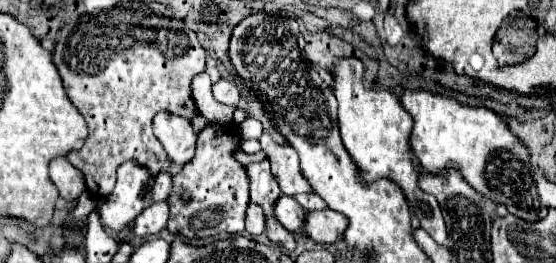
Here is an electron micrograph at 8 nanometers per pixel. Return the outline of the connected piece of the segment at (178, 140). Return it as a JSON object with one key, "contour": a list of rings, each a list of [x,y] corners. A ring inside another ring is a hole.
{"contour":[[[159,112],[153,118],[153,134],[163,144],[171,162],[185,166],[193,158],[197,134],[189,120],[167,112]]]}

